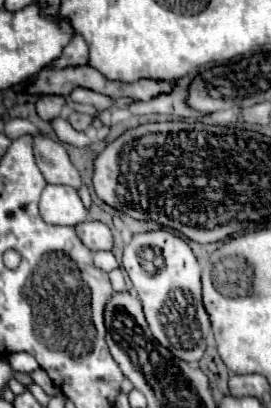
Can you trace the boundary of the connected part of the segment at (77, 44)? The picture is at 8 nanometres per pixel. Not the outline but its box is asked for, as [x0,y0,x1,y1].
[52,34,88,68]

